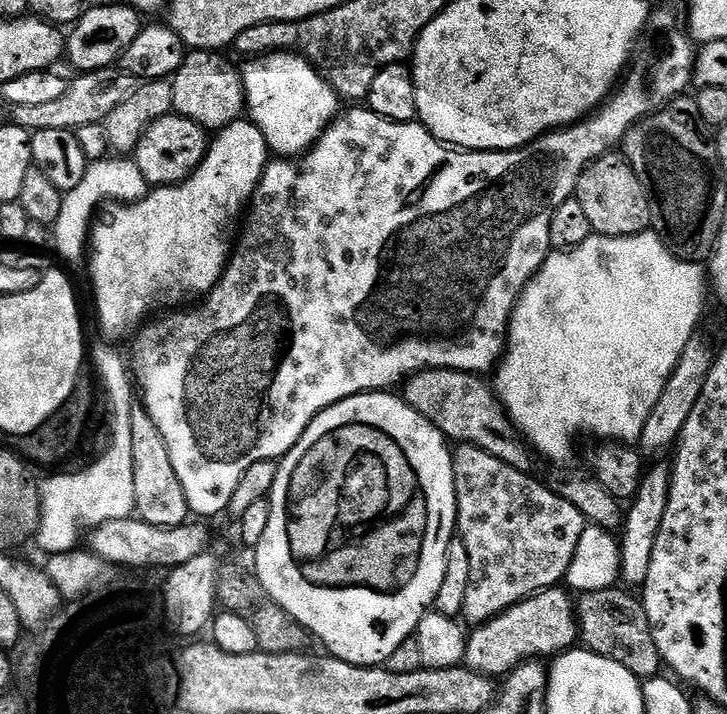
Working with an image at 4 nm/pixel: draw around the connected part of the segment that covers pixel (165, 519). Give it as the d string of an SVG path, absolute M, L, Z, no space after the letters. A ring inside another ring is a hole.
M142 406L133 407L132 424L135 511L139 519L153 526L176 526L187 521L190 516L188 501L180 498L184 494L182 482L178 482L178 474L174 474L174 466L170 462L162 434ZM172 496L177 496L177 500L172 500Z

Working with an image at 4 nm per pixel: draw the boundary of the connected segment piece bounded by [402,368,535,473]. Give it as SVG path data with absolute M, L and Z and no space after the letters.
M429 368L408 378L403 385L402 398L416 412L427 417L445 439L456 444L474 444L519 472L531 473L534 470L533 451L523 446L515 425L504 411L493 387L483 380L477 373L454 371L452 368Z

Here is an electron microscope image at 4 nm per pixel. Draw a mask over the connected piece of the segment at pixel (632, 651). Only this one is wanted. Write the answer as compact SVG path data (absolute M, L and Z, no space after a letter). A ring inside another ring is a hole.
M620 586L604 588L600 591L585 591L578 600L578 624L582 638L594 645L600 656L609 656L614 662L626 666L636 676L655 678L661 675L662 661L660 651L652 637L648 615L643 601L632 596ZM596 640L596 644L594 643Z

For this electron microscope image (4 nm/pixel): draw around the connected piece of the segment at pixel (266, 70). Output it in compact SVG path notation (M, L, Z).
M270 52L245 64L248 65L243 65L242 75L247 115L262 130L269 149L277 157L296 158L307 153L328 129L330 118L341 115L337 89L321 73L320 76L316 73L319 72L317 65L303 54Z

